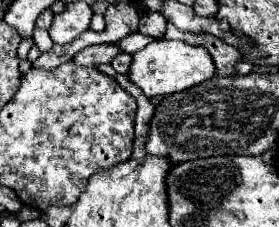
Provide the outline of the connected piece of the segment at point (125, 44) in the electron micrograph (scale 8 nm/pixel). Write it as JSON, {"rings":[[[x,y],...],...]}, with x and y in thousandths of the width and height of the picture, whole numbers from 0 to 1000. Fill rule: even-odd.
{"rings":[[[459,150],[452,167],[416,185],[416,198],[437,220],[437,229],[459,229],[459,238],[480,238],[495,220],[509,220],[523,194],[538,194],[545,167],[538,159],[509,159],[509,150]]]}

